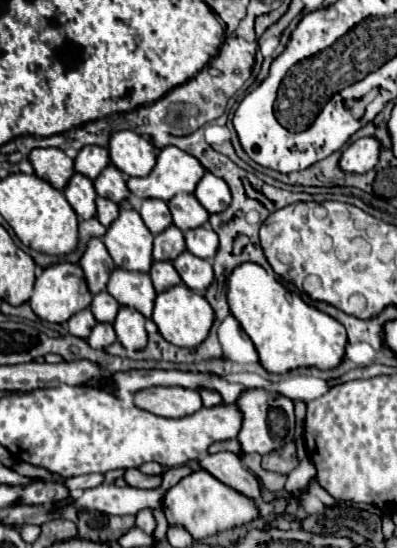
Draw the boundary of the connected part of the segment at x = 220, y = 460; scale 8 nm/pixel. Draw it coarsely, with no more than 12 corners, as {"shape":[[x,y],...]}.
{"shape":[[215,453],[199,465],[221,483],[257,501],[259,479],[235,453]]}

